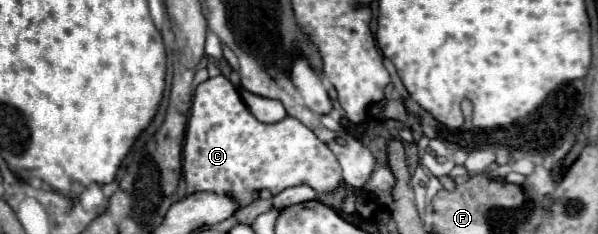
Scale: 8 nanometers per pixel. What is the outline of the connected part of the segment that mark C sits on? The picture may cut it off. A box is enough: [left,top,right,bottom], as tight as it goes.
[182,74,342,208]

